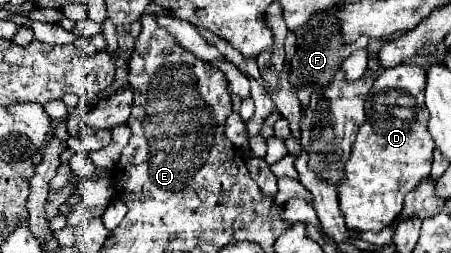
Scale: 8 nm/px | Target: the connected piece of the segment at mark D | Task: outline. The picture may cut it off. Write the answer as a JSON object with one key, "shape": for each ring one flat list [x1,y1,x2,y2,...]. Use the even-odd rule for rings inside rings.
{"shape":[[403,63,393,69,383,71,365,99,365,123,359,127,357,139,353,143,351,157,345,167,345,183,339,187,339,205,349,229,355,231,381,231,389,227,403,207,403,199,413,191,423,179,429,177,435,143,427,131,427,109,423,103,427,71,415,63]]}

